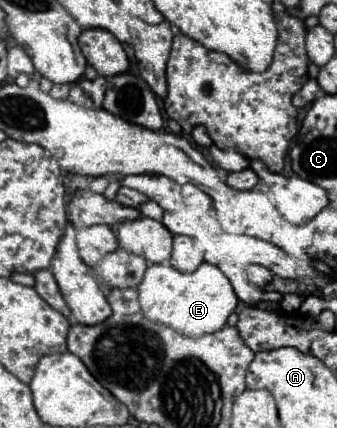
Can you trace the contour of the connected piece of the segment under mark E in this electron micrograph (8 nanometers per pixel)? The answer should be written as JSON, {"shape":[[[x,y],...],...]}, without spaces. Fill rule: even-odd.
{"shape":[[[150,264],[146,268],[144,280],[138,286],[138,300],[142,314],[148,320],[170,326],[190,338],[200,338],[222,330],[238,304],[230,280],[212,264],[200,264],[190,274],[184,274],[168,264]]]}

